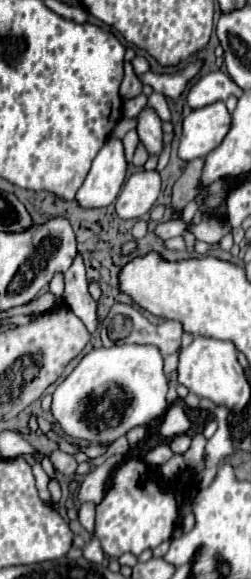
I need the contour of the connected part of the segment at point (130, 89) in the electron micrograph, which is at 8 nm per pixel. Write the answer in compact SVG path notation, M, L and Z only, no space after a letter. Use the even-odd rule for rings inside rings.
M130 62L124 63L124 81L120 85L120 95L122 99L132 99L142 93L142 81L136 77Z

